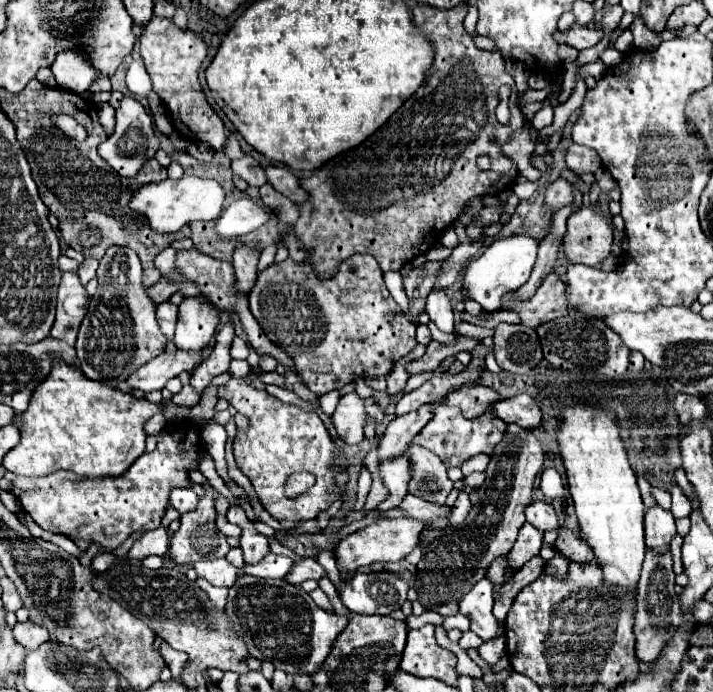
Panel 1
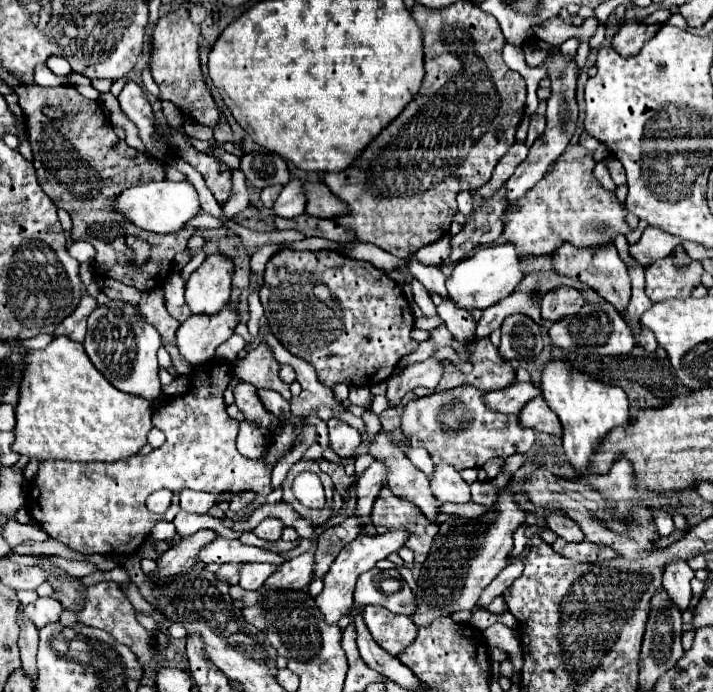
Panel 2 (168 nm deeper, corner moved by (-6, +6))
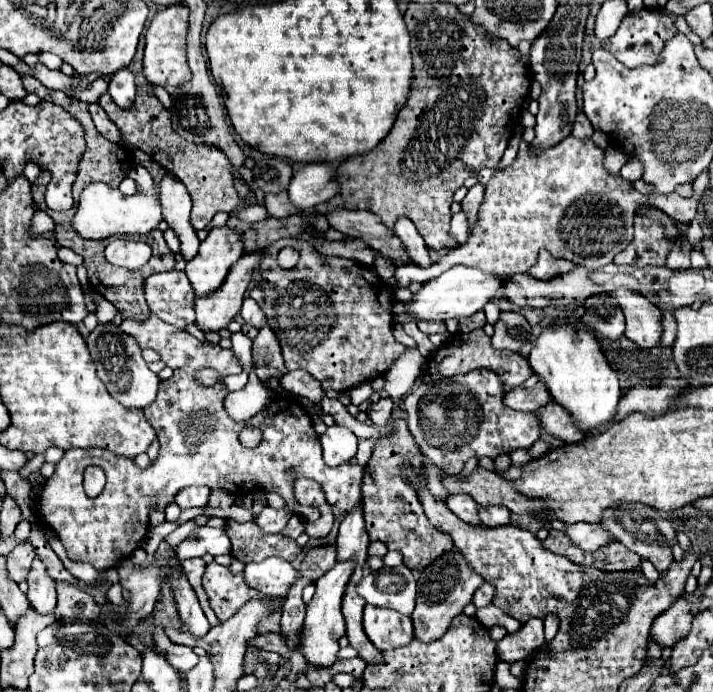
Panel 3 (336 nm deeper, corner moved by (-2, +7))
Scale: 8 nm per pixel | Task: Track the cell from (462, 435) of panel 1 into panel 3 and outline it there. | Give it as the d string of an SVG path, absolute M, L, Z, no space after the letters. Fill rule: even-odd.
M468 372L468 374L460 374L448 380L436 382L434 386L436 388L432 388L432 384L418 384L418 388L402 400L402 410L408 414L406 424L422 456L434 462L448 476L458 476L470 458L488 456L494 460L500 454L506 454L518 448L530 448L540 438L540 424L532 412L516 412L502 404L500 396L504 396L504 386L500 384L494 372ZM428 392L436 392L436 398L426 400Z

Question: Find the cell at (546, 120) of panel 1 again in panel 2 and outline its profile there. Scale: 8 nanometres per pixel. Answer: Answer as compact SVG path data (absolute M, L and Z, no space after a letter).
M558 51L546 61L546 67L548 67L548 77L552 81L552 85L550 85L552 97L548 99L548 111L546 111L546 129L536 139L536 143L530 147L528 157L518 165L514 175L506 181L506 189L508 189L506 199L508 201L520 199L528 189L532 189L544 177L550 163L554 163L564 153L566 145L570 143L570 139L572 139L572 135L576 131L576 121L578 121L578 105L576 105L578 65L576 65L576 59L566 59L562 55L562 51Z

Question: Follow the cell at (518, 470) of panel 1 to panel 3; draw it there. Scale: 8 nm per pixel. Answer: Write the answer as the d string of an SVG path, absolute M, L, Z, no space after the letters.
M452 548L444 552L440 558L436 558L432 564L428 564L420 578L418 578L418 594L416 594L416 608L412 612L414 622L414 636L422 642L438 640L452 622L454 616L462 614L464 606L472 602L474 592L484 584L486 580L470 568L466 558L458 548Z

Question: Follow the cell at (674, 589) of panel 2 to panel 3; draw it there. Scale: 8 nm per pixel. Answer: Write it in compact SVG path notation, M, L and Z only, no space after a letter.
M678 596L670 604L670 608L654 620L652 636L656 636L656 640L660 640L660 644L674 646L676 640L680 640L680 636L688 634L690 622L692 622L690 604L688 604L688 600L684 600L684 596Z

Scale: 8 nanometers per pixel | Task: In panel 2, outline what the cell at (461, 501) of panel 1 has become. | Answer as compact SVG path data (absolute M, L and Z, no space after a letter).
M490 479L474 481L470 487L472 487L472 501L476 501L480 505L488 505L488 507L496 503L496 497L500 493L500 489L496 489Z

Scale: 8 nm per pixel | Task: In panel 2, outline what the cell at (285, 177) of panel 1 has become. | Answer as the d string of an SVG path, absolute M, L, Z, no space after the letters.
M304 181L304 185L308 195L308 205L306 205L308 215L320 219L336 219L342 217L342 213L348 213L348 205L344 205L336 195L332 195L326 185L310 181Z

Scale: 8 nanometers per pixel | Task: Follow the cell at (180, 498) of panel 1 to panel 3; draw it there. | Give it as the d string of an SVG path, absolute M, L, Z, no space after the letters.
M192 486L192 488L184 488L184 490L178 492L176 504L182 510L194 508L194 506L206 506L208 504L208 496L210 496L210 490L206 486Z

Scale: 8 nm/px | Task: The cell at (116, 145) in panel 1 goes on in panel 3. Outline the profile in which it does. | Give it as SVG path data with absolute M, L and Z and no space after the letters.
M124 68L124 72L116 72L116 76L112 76L112 80L110 80L108 94L120 108L132 108L134 100L136 100L134 74L128 68Z

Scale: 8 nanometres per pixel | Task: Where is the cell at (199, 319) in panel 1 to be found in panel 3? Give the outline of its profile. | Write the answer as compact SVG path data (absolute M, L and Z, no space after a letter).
M212 228L208 238L200 244L198 254L186 264L186 276L194 294L208 296L216 292L242 254L244 248L240 236L232 228Z

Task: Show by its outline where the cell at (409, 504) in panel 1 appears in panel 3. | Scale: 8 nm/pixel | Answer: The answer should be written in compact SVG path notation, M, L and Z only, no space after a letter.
M480 506L478 516L480 516L480 522L490 528L510 524L510 510L506 506Z

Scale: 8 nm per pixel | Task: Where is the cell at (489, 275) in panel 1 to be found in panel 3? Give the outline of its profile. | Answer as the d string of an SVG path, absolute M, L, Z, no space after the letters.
M452 266L448 272L440 274L434 280L428 280L418 294L414 294L412 304L406 304L406 312L416 320L448 320L464 318L482 310L502 288L502 280L496 274L486 274L480 268L472 266Z

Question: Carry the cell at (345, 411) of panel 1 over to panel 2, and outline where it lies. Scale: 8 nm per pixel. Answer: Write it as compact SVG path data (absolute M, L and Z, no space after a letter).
M330 419L328 421L328 443L330 449L342 457L354 457L356 449L360 445L360 433L356 429L352 429L350 425L344 425L340 419Z

